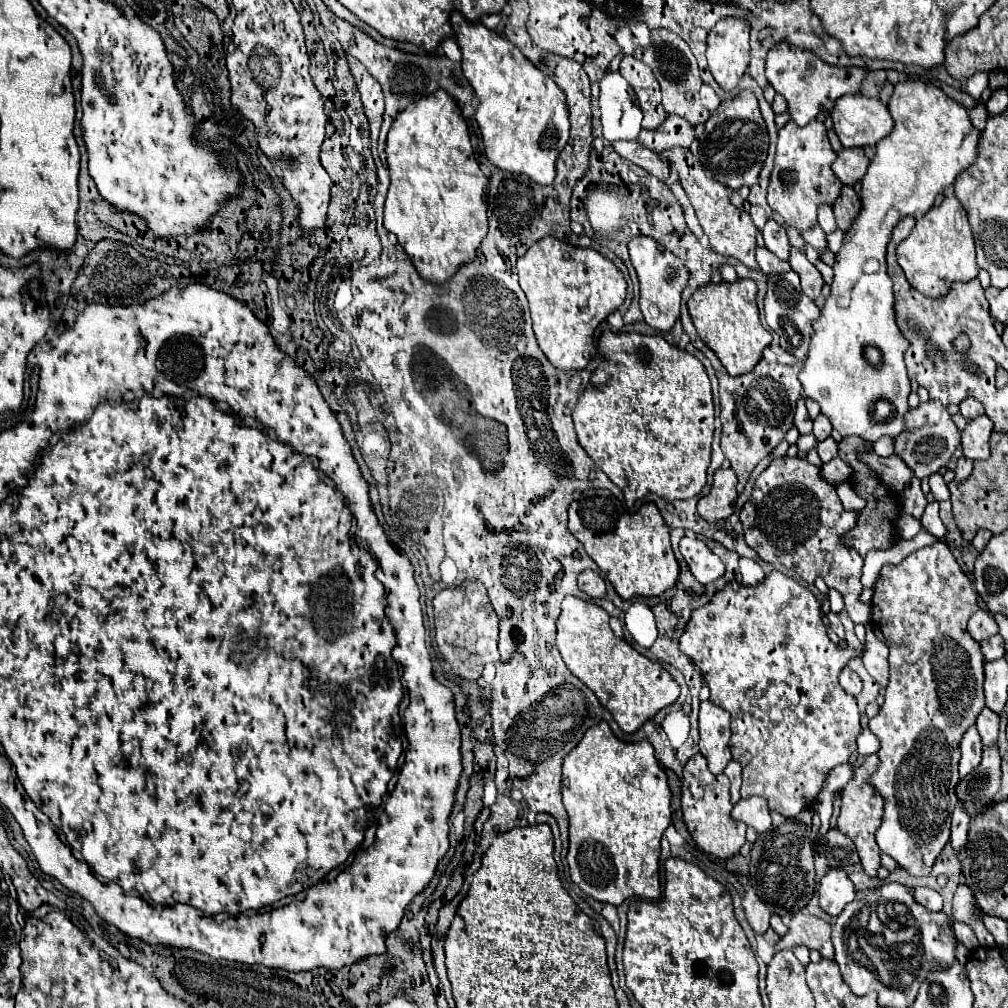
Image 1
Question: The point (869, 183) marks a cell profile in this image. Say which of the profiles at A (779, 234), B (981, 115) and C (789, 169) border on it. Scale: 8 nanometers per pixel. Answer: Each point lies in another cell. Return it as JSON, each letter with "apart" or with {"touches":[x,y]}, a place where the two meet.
{"A":"apart","B":{"touches":[971,121]},"C":"apart"}

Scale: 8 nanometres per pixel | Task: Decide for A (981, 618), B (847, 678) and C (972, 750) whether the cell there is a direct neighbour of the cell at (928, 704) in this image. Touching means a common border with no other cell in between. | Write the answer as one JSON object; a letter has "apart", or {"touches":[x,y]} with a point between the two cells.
{"A":{"touches":[967,627]},"B":"apart","C":{"touches":[960,750]}}

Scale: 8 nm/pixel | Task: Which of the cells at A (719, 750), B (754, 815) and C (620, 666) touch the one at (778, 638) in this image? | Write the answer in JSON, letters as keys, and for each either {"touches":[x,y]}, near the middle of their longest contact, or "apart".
{"A":{"touches":[730,725]},"B":{"touches":[759,796]},"C":"apart"}

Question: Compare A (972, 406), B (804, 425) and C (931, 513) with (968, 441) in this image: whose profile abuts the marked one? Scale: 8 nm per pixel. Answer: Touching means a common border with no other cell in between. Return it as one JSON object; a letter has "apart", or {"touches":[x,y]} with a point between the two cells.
{"A":{"touches":[975,418]},"B":"apart","C":"apart"}

